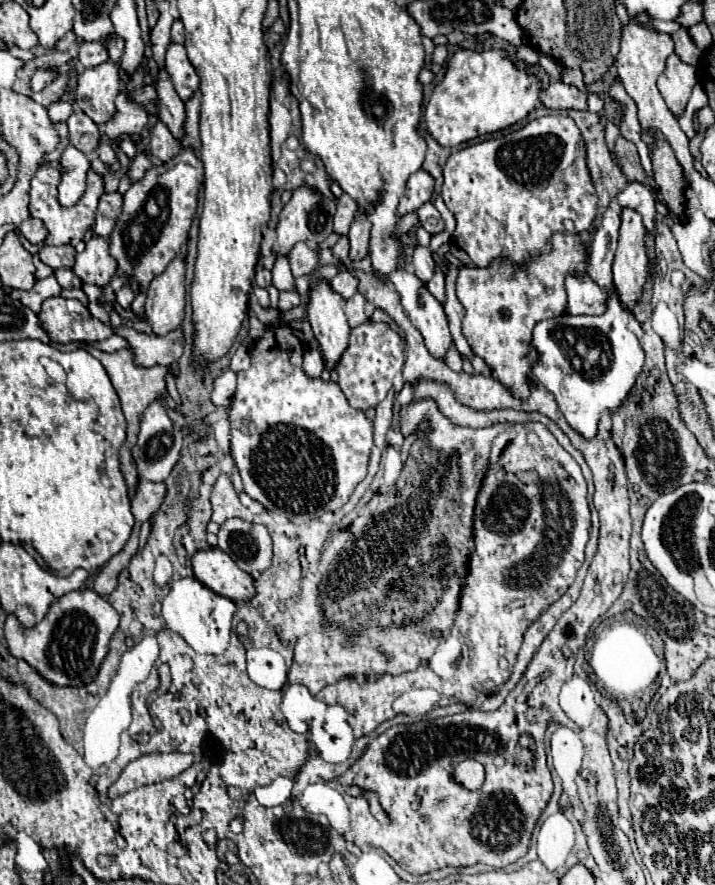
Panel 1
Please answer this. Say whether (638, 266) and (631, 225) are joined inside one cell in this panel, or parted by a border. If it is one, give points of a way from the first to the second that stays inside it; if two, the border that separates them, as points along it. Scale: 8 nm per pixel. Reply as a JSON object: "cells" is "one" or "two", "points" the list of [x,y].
{"cells":"one","points":[[635,264]]}

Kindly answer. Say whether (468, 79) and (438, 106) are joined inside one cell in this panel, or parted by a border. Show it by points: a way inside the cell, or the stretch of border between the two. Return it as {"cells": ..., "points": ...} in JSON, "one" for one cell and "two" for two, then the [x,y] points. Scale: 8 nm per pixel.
{"cells":"one","points":[[459,92]]}

